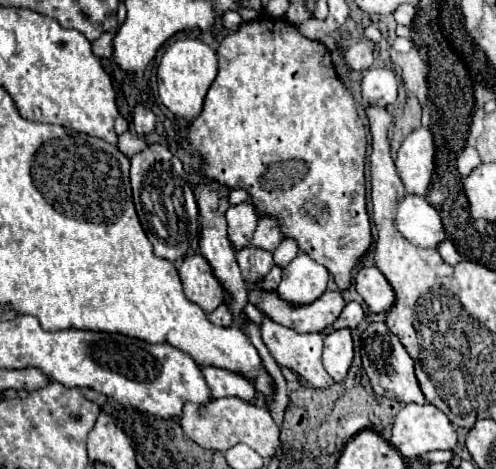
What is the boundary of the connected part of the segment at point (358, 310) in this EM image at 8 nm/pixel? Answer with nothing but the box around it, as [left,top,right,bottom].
[324,302,364,334]

